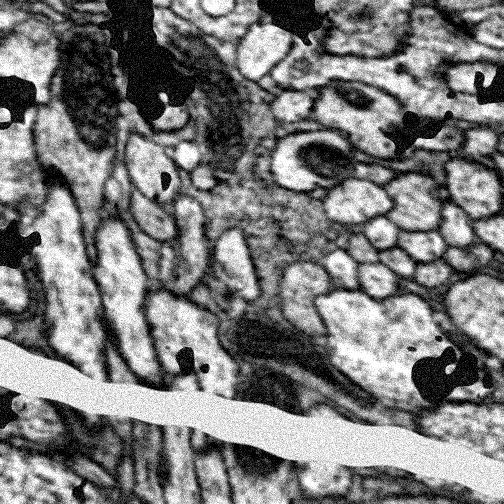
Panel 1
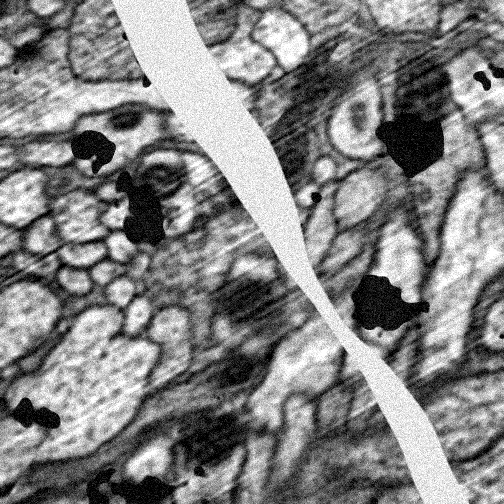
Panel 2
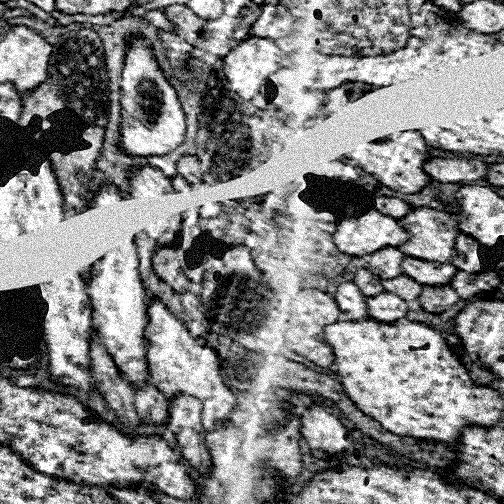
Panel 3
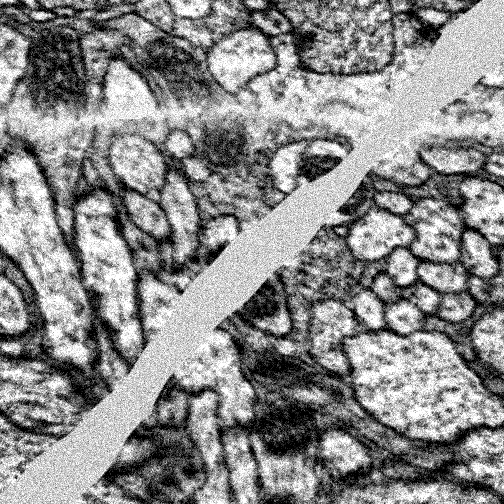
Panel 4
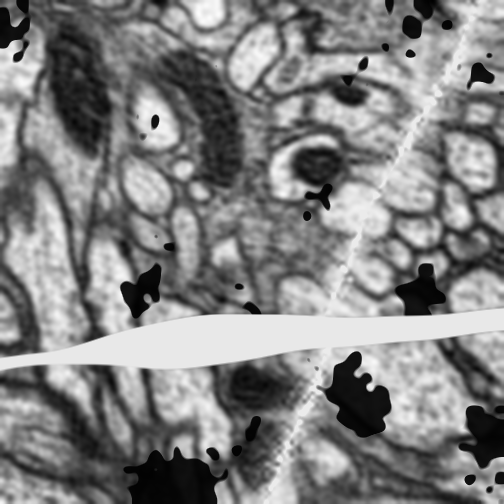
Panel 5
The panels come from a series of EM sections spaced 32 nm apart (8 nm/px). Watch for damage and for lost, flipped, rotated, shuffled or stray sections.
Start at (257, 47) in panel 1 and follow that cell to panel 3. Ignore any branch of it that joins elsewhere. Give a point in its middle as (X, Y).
(256, 59)

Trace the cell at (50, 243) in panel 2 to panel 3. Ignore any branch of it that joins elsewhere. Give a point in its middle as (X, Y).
(471, 255)

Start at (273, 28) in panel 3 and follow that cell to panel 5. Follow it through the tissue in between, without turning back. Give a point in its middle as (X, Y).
(284, 10)

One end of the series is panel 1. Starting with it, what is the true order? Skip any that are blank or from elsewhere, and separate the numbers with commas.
1, 5, 4, 2, 3

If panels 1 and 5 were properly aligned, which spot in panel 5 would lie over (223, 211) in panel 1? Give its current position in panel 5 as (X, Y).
(217, 223)

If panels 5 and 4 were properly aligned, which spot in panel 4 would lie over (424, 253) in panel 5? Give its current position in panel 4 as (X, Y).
(448, 295)

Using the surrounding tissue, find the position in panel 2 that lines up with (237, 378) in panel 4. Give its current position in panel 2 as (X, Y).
(268, 385)

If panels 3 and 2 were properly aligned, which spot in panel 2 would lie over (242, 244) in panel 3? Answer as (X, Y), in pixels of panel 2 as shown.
(238, 249)

